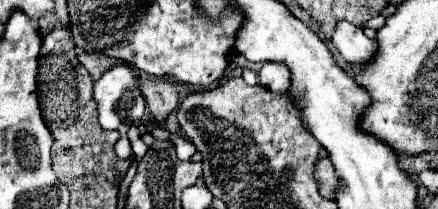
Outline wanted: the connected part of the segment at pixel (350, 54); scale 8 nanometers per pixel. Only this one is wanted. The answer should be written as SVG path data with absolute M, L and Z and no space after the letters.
M336 21L332 43L340 51L340 55L352 65L364 65L364 61L370 61L372 53L376 51L376 41L368 39L362 29L348 21Z

